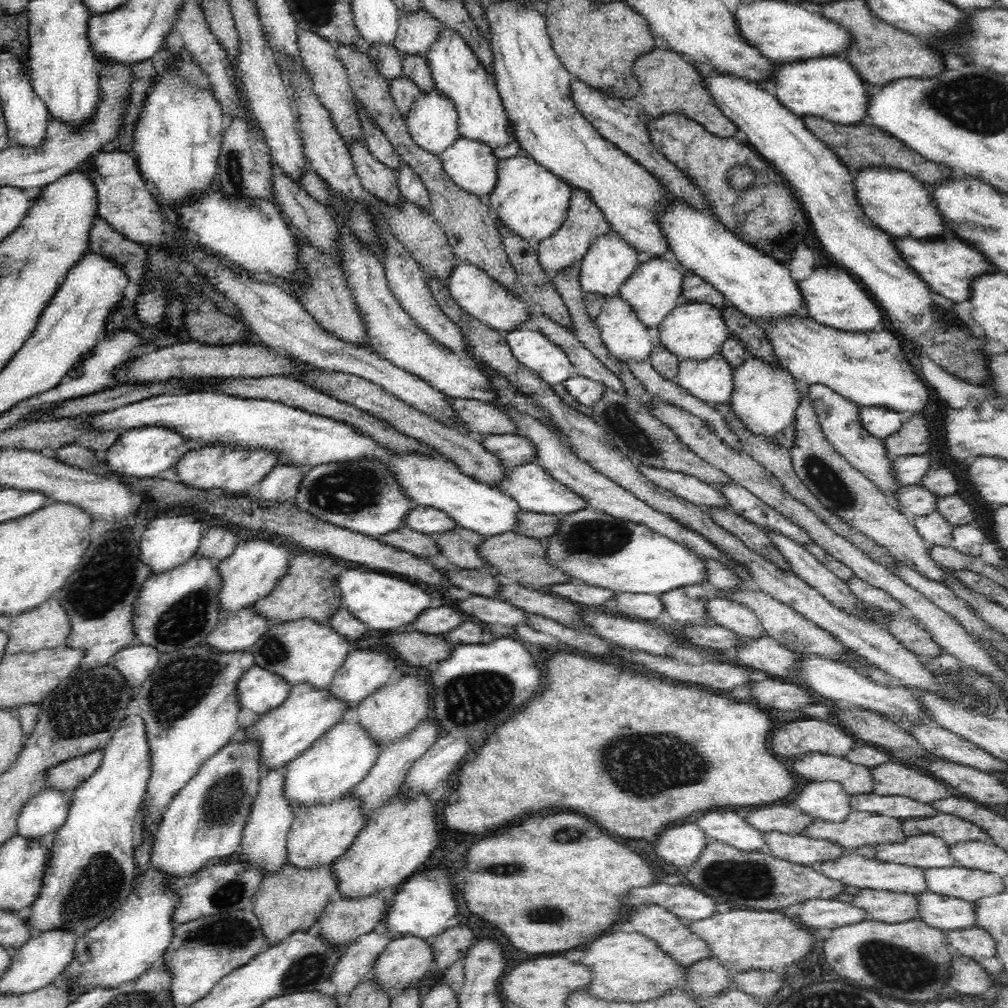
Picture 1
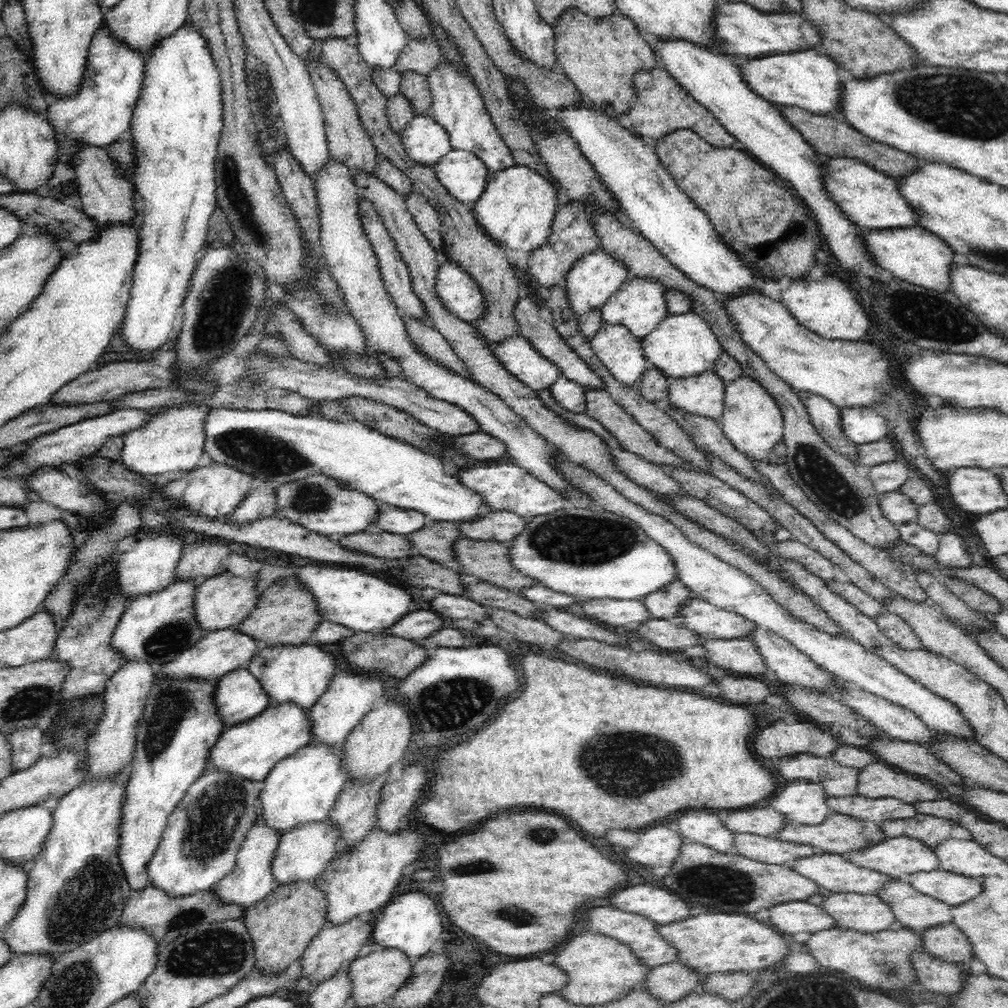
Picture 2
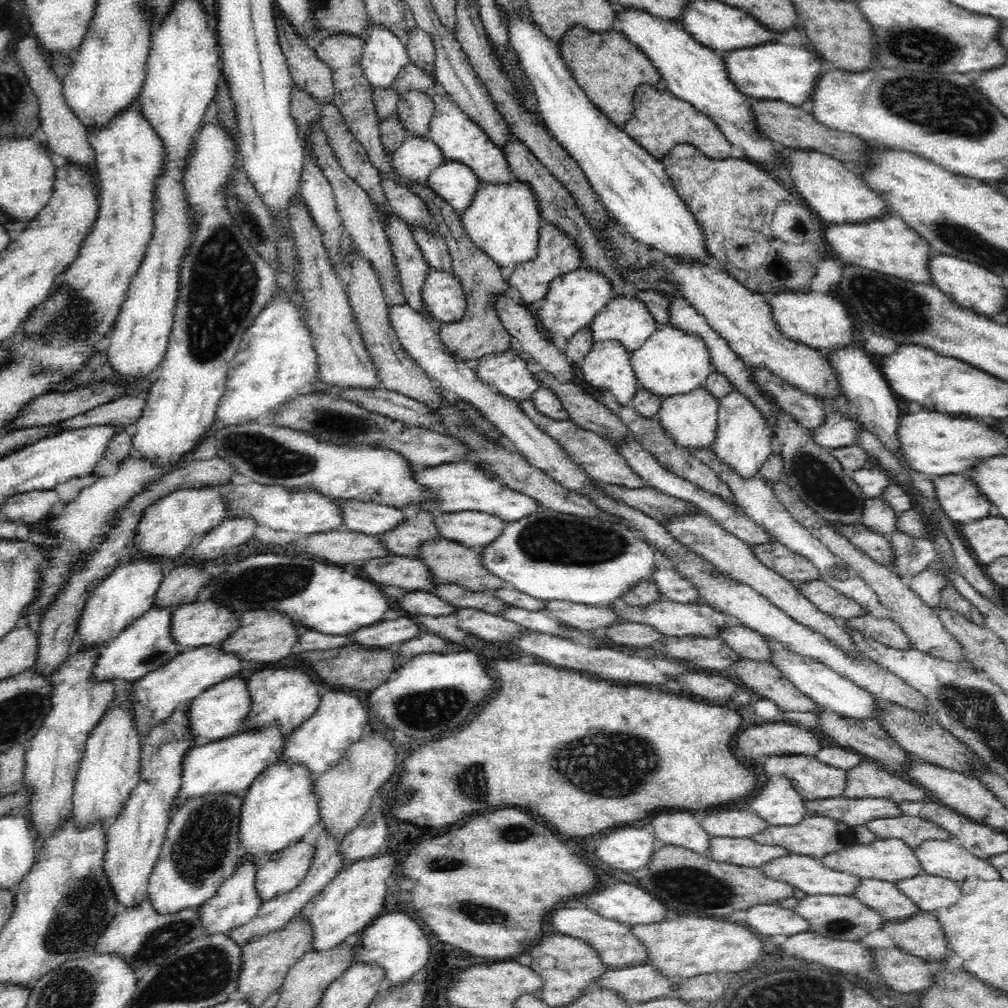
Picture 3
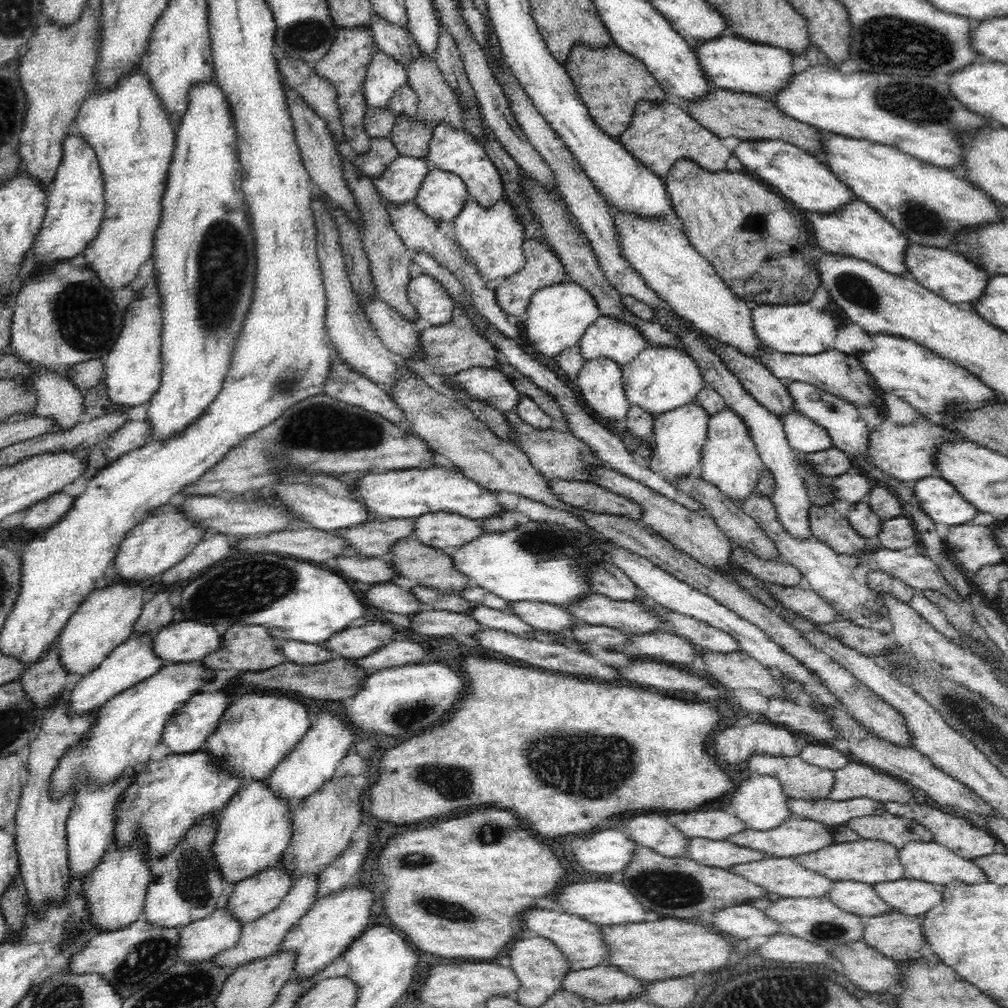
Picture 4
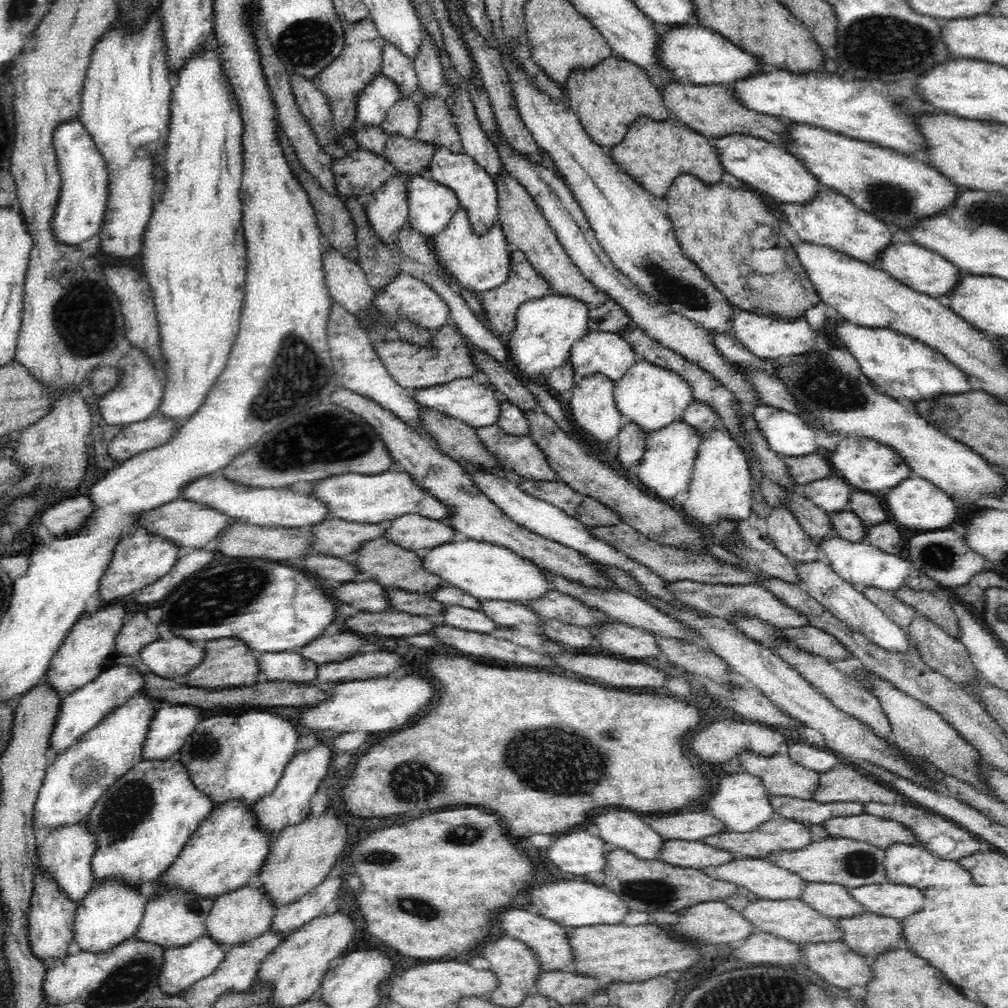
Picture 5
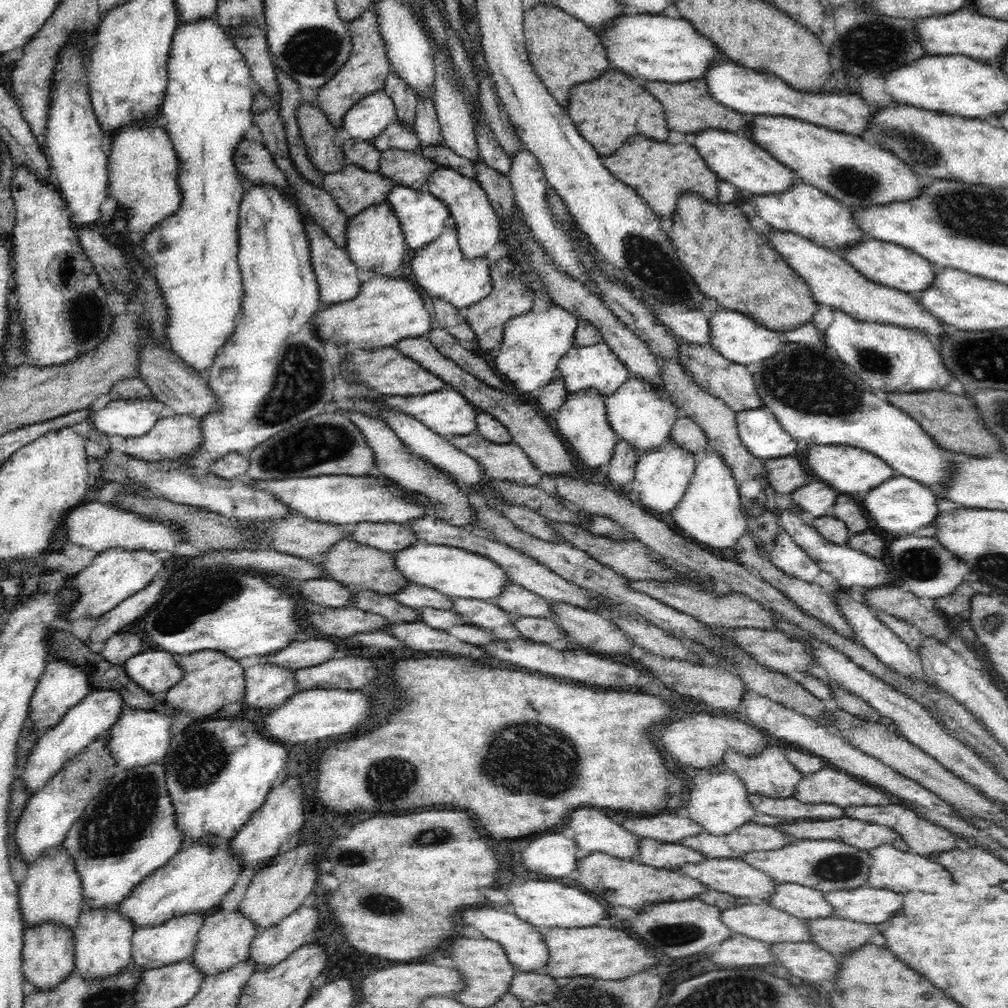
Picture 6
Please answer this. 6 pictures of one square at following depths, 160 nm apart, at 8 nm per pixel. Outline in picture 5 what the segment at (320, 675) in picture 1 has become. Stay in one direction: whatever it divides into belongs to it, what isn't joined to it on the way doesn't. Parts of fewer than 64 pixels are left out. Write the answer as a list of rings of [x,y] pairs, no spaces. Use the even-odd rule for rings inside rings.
[[[248,710],[240,716],[216,715],[208,720],[202,718],[202,724],[198,723],[194,736],[190,736],[190,740],[174,758],[185,764],[193,785],[207,794],[215,806],[228,800],[245,800],[245,804],[256,805],[262,796],[266,796],[278,784],[286,765],[297,752],[296,742],[298,730],[290,718],[282,718],[266,710]]]

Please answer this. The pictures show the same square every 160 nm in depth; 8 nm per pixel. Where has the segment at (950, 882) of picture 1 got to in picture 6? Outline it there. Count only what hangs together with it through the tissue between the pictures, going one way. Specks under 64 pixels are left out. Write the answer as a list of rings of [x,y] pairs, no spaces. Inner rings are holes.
[[[870,886],[835,890],[826,893],[825,899],[834,909],[834,917],[878,926],[892,919],[896,911],[904,904],[902,893]]]

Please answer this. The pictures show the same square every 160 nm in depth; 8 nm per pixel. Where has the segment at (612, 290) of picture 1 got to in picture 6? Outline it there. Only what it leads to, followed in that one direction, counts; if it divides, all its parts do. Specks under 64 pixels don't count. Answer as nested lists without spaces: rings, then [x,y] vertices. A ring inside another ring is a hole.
[[[550,304],[550,308],[543,309],[542,312],[528,310],[520,316],[511,317],[504,328],[501,347],[490,357],[491,363],[517,395],[542,388],[561,376],[558,363],[573,347],[579,322],[569,309],[558,304]]]

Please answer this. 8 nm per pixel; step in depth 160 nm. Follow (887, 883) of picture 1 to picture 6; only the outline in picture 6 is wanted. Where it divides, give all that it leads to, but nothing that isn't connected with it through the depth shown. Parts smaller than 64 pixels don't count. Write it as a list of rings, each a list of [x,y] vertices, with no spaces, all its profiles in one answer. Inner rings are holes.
[[[707,858],[698,864],[682,865],[677,871],[700,880],[710,890],[753,901],[769,899],[778,884],[772,876],[746,864],[741,858]]]

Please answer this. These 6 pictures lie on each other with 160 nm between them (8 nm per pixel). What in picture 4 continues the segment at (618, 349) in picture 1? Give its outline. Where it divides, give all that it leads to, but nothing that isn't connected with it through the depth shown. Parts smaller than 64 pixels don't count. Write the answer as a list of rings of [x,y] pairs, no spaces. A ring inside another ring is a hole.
[[[598,356],[584,363],[575,380],[589,411],[600,422],[610,425],[627,418],[631,407],[625,395],[621,368],[611,358]]]

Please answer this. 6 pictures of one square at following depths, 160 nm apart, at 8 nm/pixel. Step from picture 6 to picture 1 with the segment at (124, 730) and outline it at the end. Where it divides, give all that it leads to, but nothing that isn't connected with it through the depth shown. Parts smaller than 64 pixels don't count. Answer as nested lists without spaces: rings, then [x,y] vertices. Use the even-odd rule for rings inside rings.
[[[254,665],[238,680],[238,701],[241,709],[247,708],[260,716],[283,704],[290,690],[292,687],[278,674]]]

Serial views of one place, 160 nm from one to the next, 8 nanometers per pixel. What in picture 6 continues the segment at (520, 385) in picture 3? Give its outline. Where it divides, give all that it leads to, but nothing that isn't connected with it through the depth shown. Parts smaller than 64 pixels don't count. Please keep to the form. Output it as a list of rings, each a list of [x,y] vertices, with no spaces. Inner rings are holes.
[[[449,387],[438,392],[419,393],[418,396],[389,396],[388,405],[389,408],[397,408],[400,412],[413,416],[440,436],[448,434],[462,436],[474,433],[476,430],[475,414],[480,413],[457,389]]]

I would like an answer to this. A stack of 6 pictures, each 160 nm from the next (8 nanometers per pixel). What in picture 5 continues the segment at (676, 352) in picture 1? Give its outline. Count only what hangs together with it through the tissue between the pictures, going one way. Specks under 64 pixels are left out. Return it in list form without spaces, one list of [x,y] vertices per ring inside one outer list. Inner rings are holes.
[[[648,360],[630,366],[626,374],[614,383],[613,395],[622,416],[637,424],[646,434],[680,419],[693,401],[690,385],[681,376]]]

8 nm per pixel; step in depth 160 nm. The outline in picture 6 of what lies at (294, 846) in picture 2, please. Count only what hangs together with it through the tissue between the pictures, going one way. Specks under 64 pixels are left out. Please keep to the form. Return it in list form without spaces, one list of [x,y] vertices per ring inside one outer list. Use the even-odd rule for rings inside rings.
[[[241,911],[230,914],[212,914],[205,918],[204,926],[197,934],[197,943],[192,953],[194,964],[201,969],[204,977],[214,976],[230,970],[234,964],[246,960],[250,945],[260,930],[249,916],[242,916]]]

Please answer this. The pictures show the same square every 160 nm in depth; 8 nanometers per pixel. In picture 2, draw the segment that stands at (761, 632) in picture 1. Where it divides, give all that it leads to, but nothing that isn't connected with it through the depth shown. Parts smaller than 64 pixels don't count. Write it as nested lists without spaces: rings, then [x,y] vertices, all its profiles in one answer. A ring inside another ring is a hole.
[[[693,597],[681,606],[679,615],[682,617],[681,626],[693,630],[698,636],[714,637],[717,639],[746,638],[755,631],[757,625],[749,618],[740,616],[714,606],[707,600]]]

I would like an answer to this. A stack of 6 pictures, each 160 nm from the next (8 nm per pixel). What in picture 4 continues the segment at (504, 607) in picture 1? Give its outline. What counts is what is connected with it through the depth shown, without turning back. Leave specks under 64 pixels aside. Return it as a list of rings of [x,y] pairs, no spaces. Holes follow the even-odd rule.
[[[391,582],[376,583],[362,594],[362,598],[373,608],[408,617],[427,608],[410,591]]]

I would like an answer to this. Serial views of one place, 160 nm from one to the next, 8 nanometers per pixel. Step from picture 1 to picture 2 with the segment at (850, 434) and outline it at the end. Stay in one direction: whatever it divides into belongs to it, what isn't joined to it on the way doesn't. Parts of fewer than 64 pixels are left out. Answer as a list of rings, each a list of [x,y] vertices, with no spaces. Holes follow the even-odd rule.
[[[800,392],[802,404],[805,404],[810,422],[817,428],[818,434],[836,451],[850,456],[857,462],[857,446],[841,427],[841,409],[826,397],[814,392]]]

